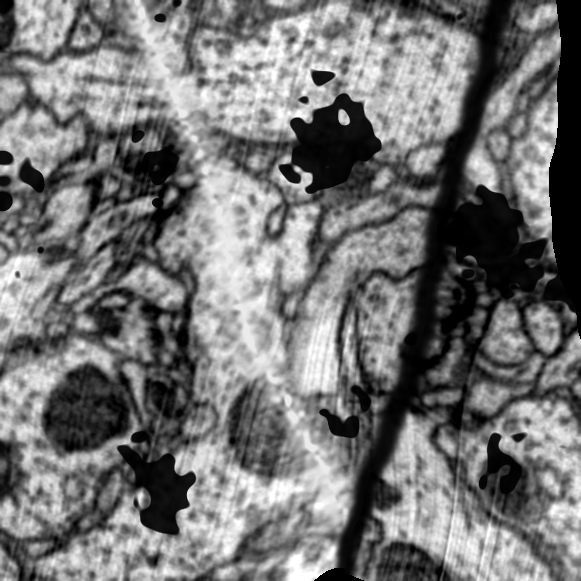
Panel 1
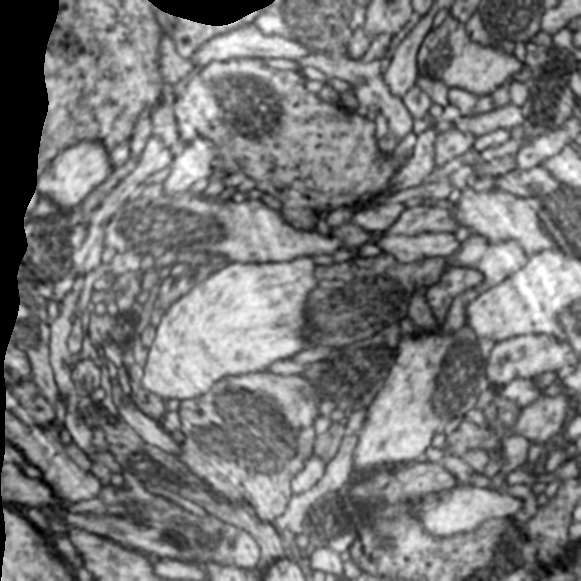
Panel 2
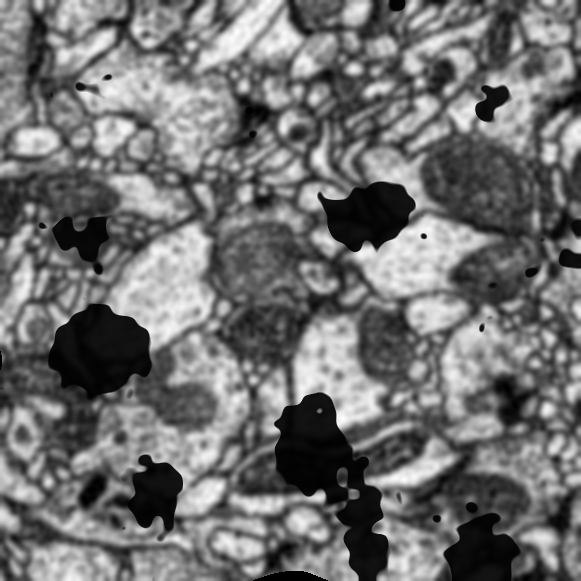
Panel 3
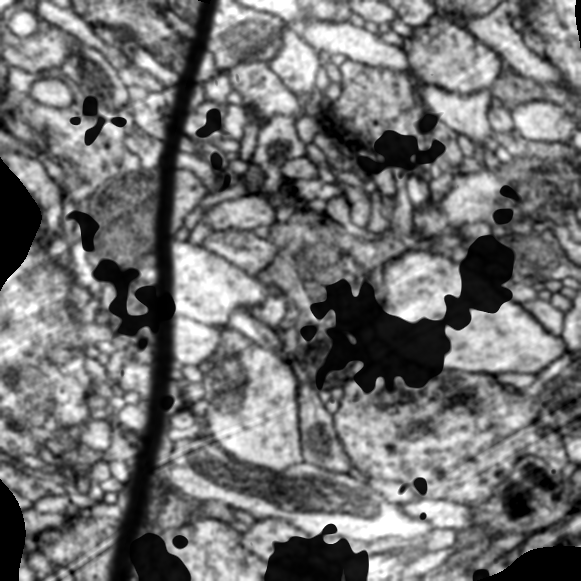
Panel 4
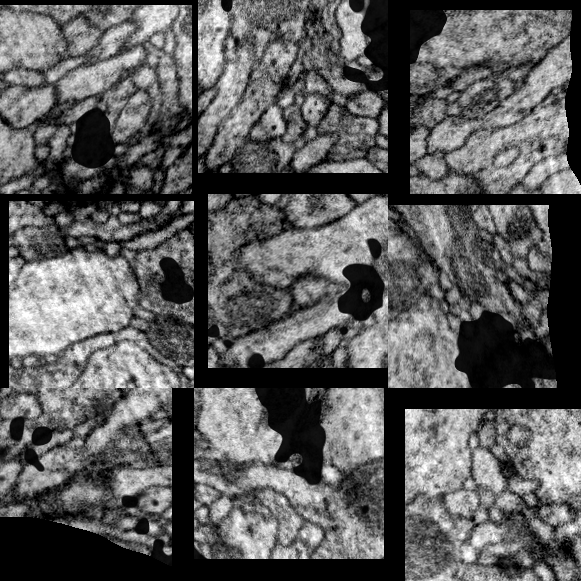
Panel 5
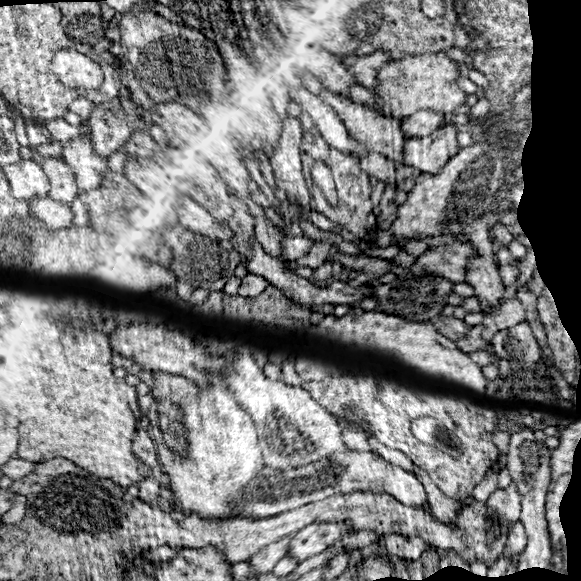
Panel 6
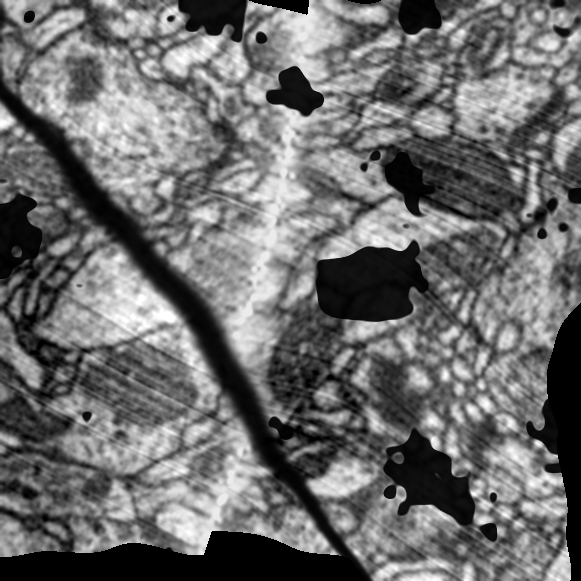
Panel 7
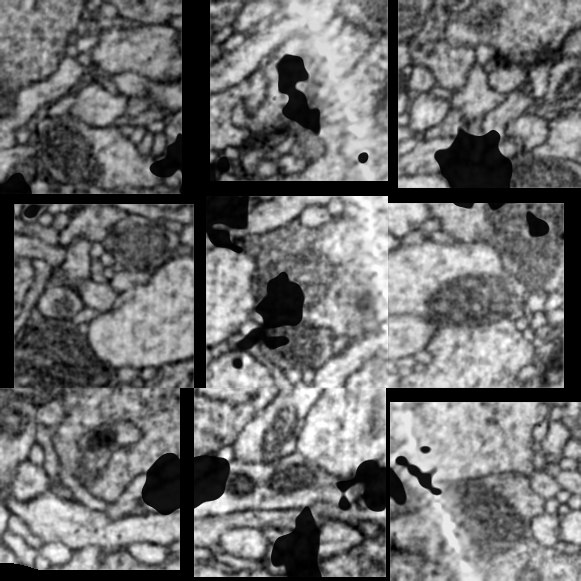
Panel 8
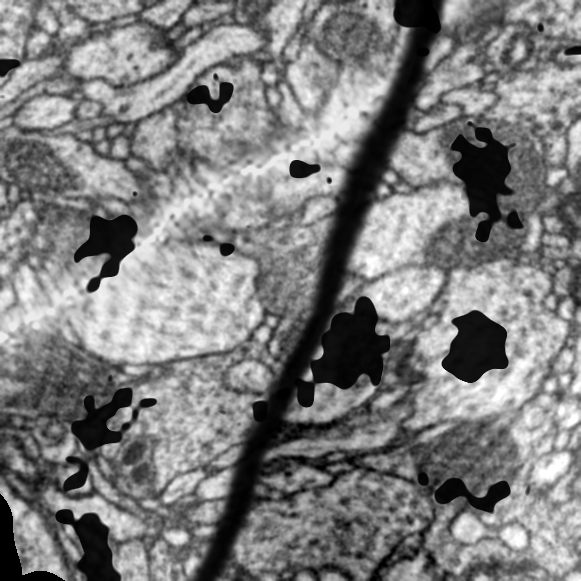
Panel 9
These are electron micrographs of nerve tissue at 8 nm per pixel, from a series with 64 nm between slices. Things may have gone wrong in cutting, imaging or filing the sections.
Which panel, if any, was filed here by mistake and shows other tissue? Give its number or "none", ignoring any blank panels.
1

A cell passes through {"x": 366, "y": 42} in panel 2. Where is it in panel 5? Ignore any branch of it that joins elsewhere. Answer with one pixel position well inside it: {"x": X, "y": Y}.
{"x": 112, "y": 42}

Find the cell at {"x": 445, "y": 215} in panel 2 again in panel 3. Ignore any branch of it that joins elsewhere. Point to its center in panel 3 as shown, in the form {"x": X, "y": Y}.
{"x": 297, "y": 172}

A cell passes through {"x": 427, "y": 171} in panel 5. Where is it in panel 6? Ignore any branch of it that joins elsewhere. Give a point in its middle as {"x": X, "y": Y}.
{"x": 51, "y": 213}

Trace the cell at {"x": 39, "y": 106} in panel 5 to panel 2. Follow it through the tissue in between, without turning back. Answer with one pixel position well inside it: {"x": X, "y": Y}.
{"x": 73, "y": 175}

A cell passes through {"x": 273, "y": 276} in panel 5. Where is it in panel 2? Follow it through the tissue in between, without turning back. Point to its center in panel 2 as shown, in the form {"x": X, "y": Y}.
{"x": 549, "y": 295}

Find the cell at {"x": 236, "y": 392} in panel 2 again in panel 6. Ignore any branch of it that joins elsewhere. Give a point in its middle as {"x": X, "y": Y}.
{"x": 461, "y": 410}

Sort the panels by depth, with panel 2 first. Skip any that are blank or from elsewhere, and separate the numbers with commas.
2, 7, 3, 4, 9, 8, 6, 5

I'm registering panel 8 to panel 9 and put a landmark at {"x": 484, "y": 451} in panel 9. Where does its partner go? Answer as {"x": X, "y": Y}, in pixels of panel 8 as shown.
{"x": 484, "y": 507}

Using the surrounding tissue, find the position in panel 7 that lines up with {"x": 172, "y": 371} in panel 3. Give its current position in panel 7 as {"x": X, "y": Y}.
{"x": 134, "y": 367}

